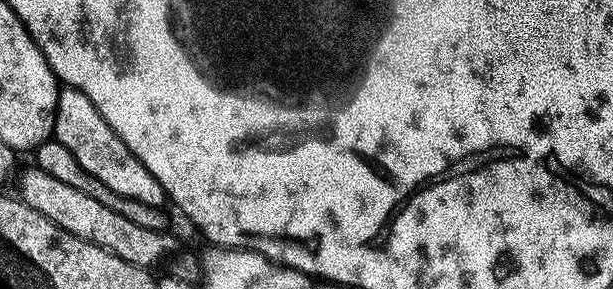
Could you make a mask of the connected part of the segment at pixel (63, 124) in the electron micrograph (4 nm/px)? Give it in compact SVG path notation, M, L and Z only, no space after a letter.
M66 87L58 94L53 140L68 147L68 151L76 155L80 167L84 167L88 175L100 179L104 187L116 191L116 195L124 195L128 199L136 199L140 203L159 207L167 204L168 198L164 187L160 187L152 171L148 171L148 167L144 167L144 163L140 163L140 159L132 155L132 151L118 138L116 131L108 127L108 123L102 118L102 113L96 111L88 95L84 95L78 89Z

